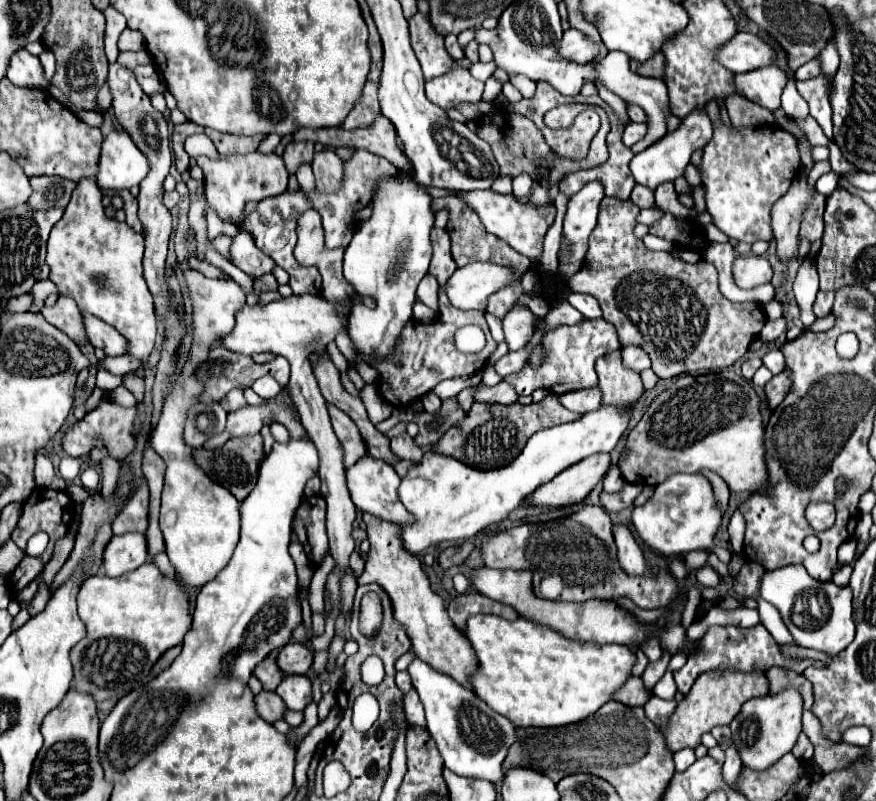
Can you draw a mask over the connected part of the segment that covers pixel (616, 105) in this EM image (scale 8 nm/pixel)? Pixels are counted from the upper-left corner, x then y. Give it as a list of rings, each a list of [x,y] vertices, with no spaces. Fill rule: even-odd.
[[[596,83],[596,89],[598,89],[598,95],[614,109],[614,113],[624,121],[624,123],[628,123],[628,115],[626,115],[626,103],[616,95],[616,93],[612,93],[612,91],[608,91],[606,87],[600,87],[600,83]]]

